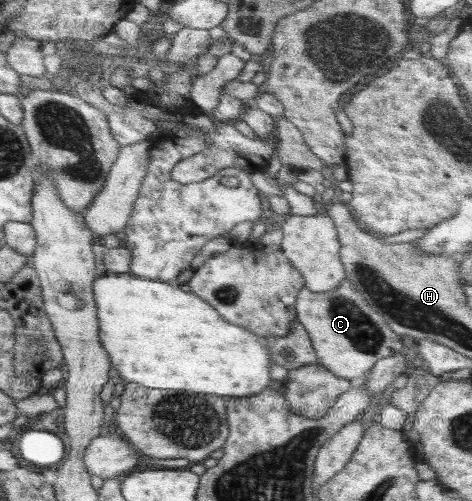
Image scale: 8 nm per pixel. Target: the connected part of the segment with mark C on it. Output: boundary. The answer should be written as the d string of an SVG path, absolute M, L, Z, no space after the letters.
M347 280L334 291L312 292L304 287L298 292L295 310L297 320L309 333L319 364L347 380L364 375L378 360L405 350L408 344L388 327L382 315L376 313Z

